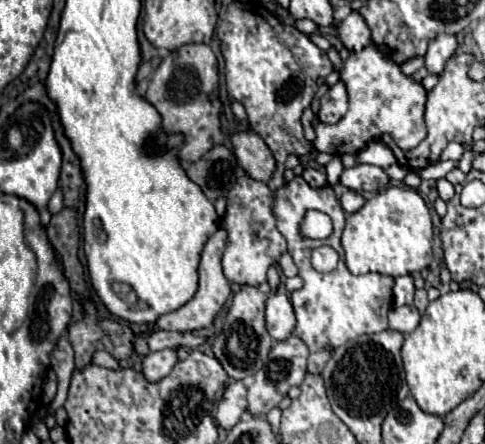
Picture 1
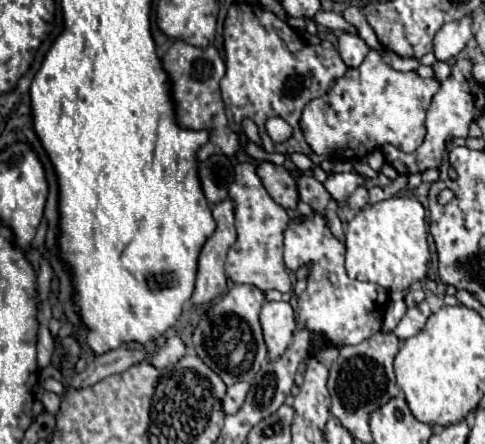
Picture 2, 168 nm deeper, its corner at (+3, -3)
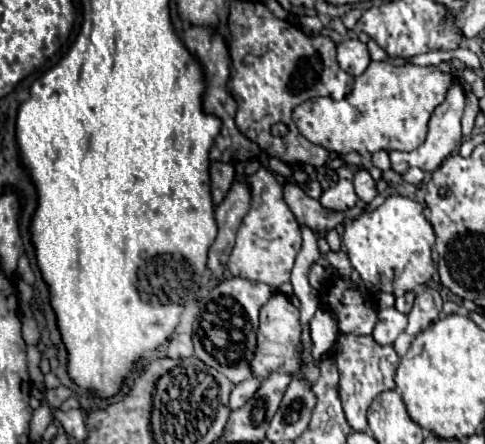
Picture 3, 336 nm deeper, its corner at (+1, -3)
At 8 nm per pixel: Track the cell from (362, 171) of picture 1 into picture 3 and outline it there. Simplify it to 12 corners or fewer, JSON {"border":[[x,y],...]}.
{"border":[[348,179],[328,187],[320,203],[332,211],[346,211],[358,203]]}

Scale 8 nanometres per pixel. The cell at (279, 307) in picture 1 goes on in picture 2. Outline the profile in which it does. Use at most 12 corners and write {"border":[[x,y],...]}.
{"border":[[266,301],[260,311],[270,361],[284,355],[296,329],[294,309]]}

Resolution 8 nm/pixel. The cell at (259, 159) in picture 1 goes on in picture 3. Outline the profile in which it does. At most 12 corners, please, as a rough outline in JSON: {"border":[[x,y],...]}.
{"border":[[284,183],[284,201],[300,225],[326,233],[364,215],[358,203],[332,211],[304,193],[298,183]]}

